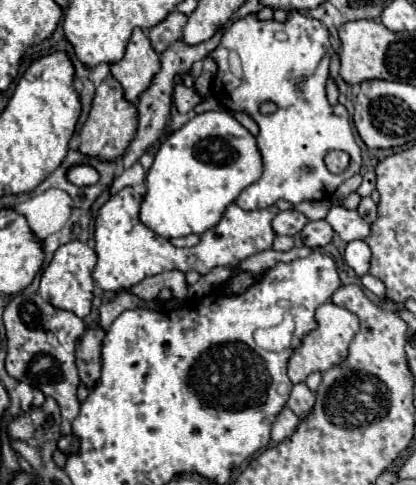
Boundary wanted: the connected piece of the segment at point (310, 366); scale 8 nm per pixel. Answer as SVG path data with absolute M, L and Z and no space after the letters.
M330 301L316 309L316 321L318 321L318 329L314 329L310 335L304 337L302 345L294 349L288 361L288 377L292 379L292 383L304 383L310 373L316 373L316 371L324 373L326 369L340 365L348 355L348 345L352 337L358 333L358 317L348 309L338 307Z

